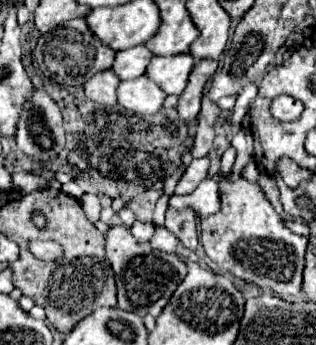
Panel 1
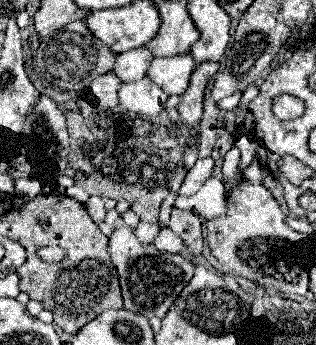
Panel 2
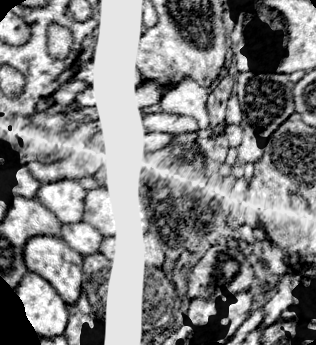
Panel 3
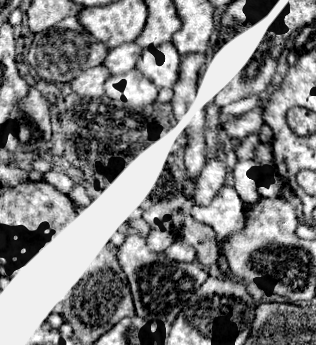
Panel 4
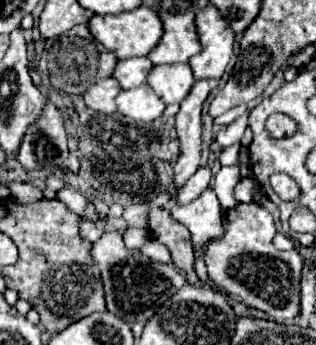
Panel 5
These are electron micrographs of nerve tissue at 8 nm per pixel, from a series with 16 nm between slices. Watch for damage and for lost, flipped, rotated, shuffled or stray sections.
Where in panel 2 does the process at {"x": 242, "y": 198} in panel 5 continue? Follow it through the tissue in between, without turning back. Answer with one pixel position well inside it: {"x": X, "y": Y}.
{"x": 255, "y": 173}

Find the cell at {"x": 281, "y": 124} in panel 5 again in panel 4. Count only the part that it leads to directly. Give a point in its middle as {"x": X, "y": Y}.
{"x": 301, "y": 122}

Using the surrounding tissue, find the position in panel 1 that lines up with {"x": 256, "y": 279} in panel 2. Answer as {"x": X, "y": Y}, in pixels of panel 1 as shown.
{"x": 250, "y": 279}

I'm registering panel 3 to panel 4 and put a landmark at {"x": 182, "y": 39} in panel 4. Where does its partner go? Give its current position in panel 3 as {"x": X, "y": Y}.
{"x": 26, "y": 189}

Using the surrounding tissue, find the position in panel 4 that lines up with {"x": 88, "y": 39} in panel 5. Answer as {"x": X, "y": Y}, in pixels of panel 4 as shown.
{"x": 78, "y": 31}

